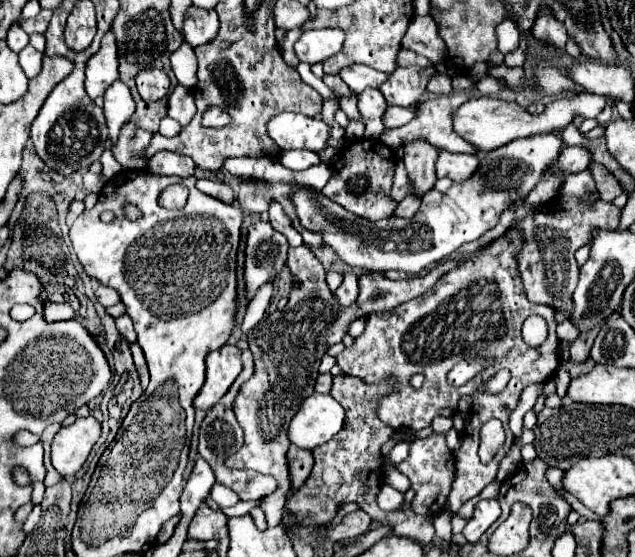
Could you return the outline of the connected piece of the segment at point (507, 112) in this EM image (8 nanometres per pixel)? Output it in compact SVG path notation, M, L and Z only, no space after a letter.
M577 95L573 99L559 99L553 101L551 105L545 107L545 111L541 115L531 115L527 113L521 105L517 103L507 103L501 99L493 99L493 97L473 97L467 103L463 103L457 111L453 111L453 127L455 131L469 141L471 145L479 147L479 151L489 153L501 145L507 145L519 137L531 137L537 133L549 133L553 129L563 129L567 127L575 115L583 115L583 117L597 117L603 107L607 103L607 97L599 97L599 95Z

